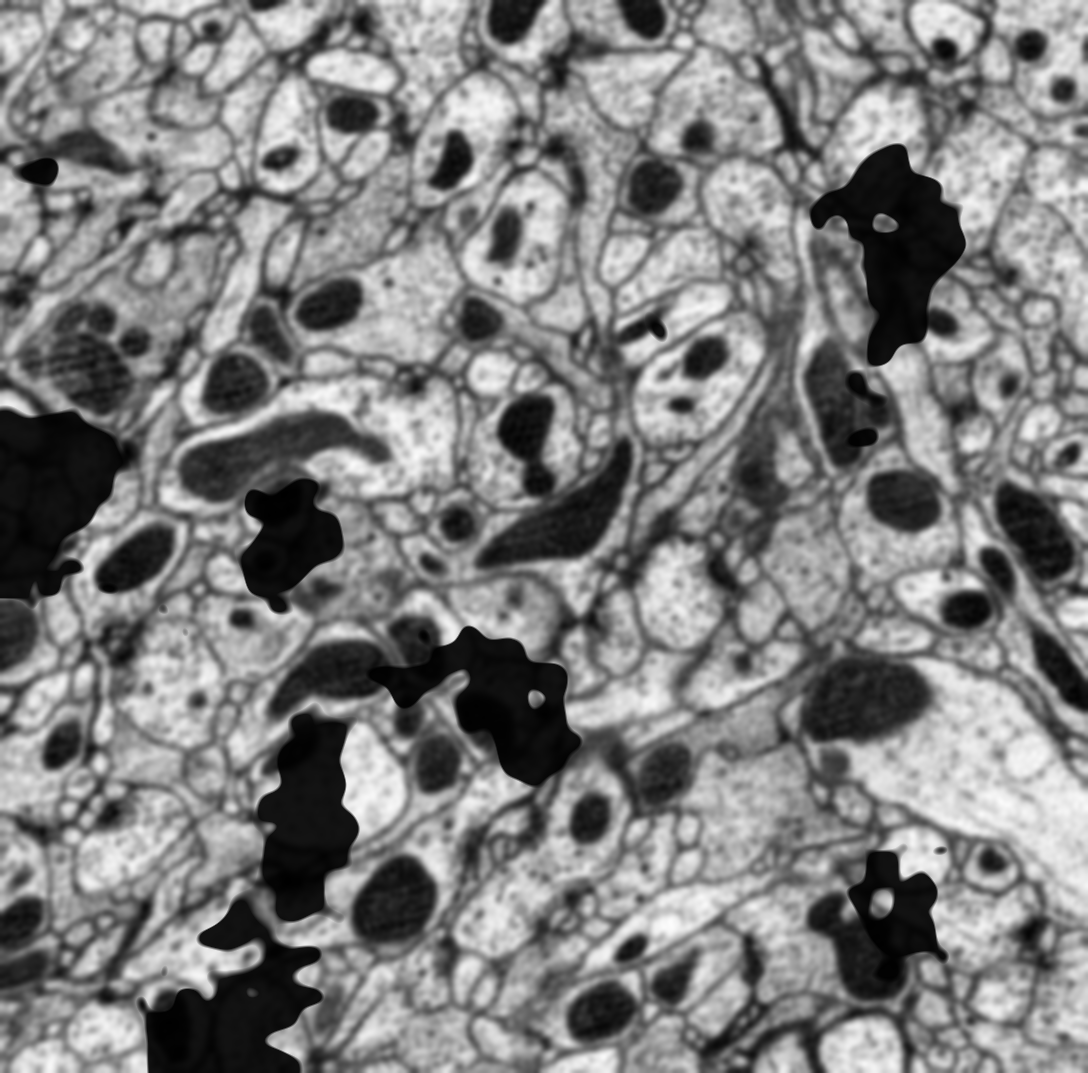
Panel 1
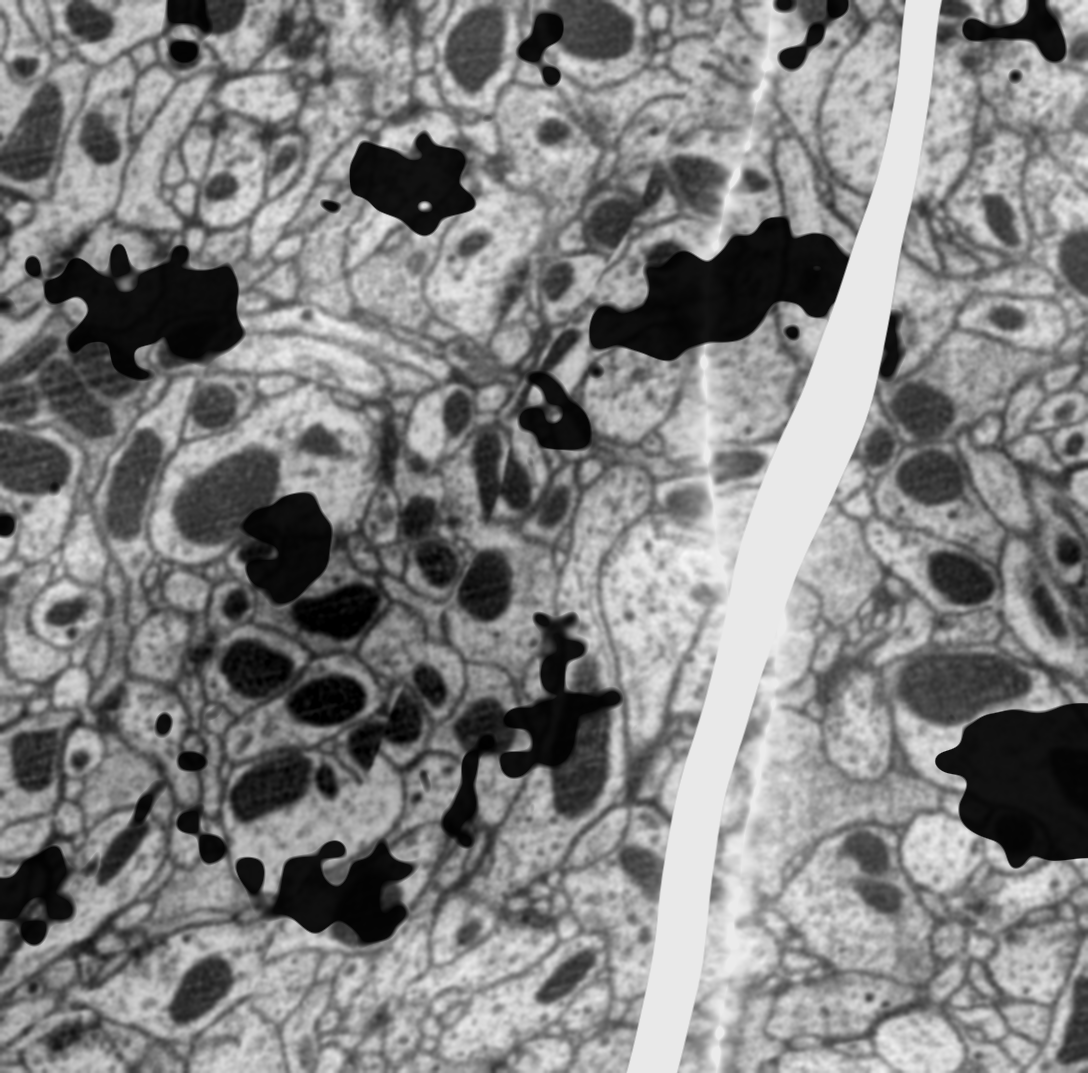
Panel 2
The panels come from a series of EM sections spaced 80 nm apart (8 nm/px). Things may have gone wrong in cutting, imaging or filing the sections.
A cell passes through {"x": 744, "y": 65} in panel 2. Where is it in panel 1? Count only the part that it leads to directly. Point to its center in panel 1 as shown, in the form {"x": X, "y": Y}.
{"x": 725, "y": 22}

